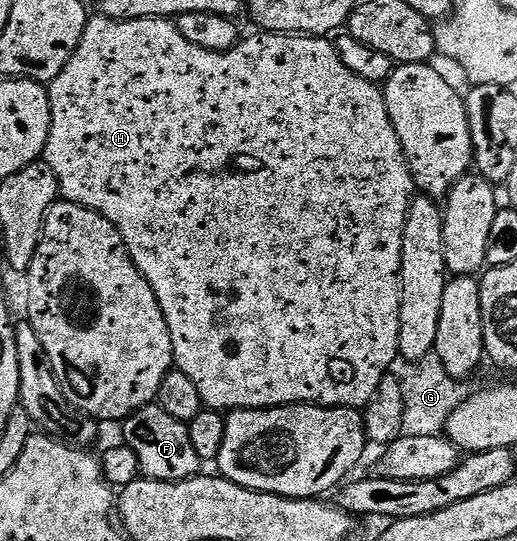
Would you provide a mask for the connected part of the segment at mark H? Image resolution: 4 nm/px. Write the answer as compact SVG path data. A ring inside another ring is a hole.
M103 16L89 17L86 28L82 32L82 40L70 56L66 68L58 72L53 82L47 83L46 89L50 100L52 123L50 136L44 149L42 160L54 168L54 176L58 176L60 198L65 202L73 202L82 208L90 208L98 212L122 236L134 264L142 272L142 276L154 288L154 296L162 308L162 316L166 316L166 324L170 328L172 356L175 369L181 370L194 385L198 387L198 396L202 396L205 407L209 410L231 412L234 410L268 410L272 406L346 406L349 408L367 407L376 396L384 377L393 369L392 361L397 361L398 328L400 327L400 265L402 264L402 236L406 228L406 216L414 197L412 173L408 167L408 155L404 153L398 140L398 132L394 132L394 124L390 120L390 112L386 112L386 100L383 89L370 80L362 80L346 64L342 64L342 56L338 56L335 41L324 36L301 36L298 34L270 34L256 32L253 38L245 37L236 43L236 47L226 52L210 52L206 48L198 48L198 44L190 44L182 32L178 32L175 21L167 18L147 18L146 20L126 20L119 22Z

